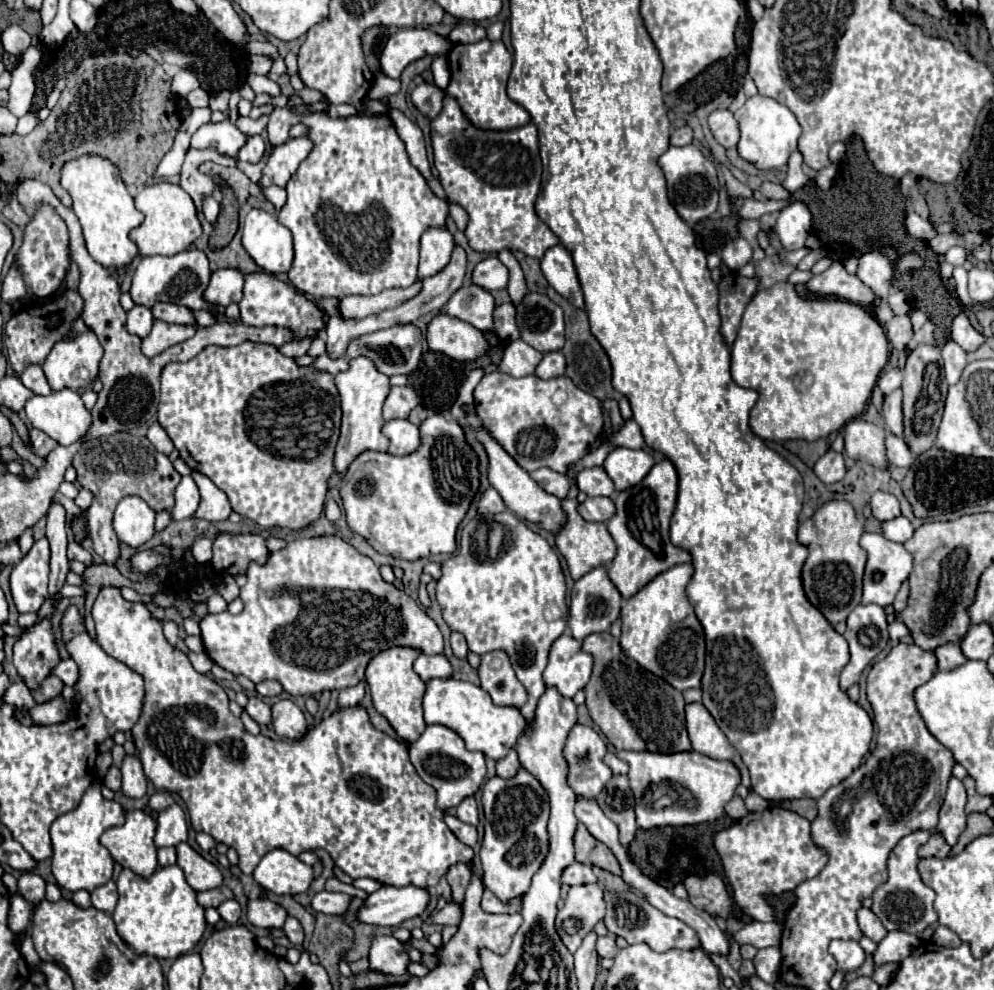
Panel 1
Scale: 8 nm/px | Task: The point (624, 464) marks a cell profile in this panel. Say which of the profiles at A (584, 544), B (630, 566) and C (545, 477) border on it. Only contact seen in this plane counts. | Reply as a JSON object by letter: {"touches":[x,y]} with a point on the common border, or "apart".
{"A":"apart","B":{"touches":[640,480]},"C":"apart"}

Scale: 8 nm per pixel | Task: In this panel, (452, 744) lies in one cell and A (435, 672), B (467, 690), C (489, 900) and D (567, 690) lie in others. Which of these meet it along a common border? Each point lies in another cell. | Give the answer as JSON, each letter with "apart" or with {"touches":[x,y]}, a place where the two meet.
{"A":"apart","B":{"touches":[459,736]},"C":"apart","D":"apart"}

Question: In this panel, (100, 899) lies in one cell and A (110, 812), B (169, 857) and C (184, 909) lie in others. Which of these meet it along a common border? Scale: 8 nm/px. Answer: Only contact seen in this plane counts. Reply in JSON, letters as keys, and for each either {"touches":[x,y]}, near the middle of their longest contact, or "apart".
{"A":{"touches":[101,884]},"B":"apart","C":{"touches":[118,897]}}

